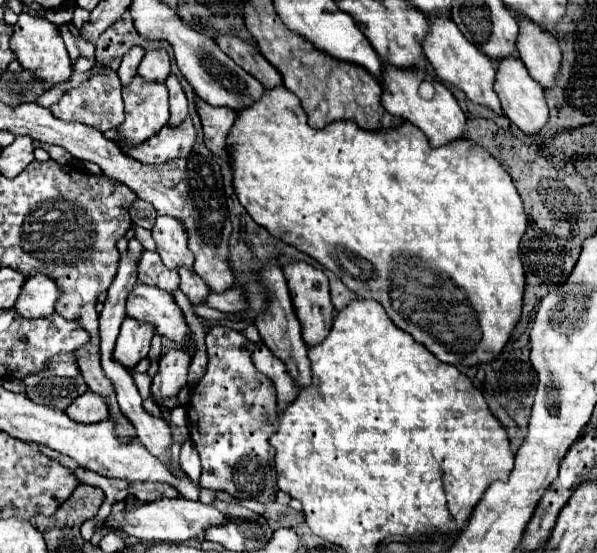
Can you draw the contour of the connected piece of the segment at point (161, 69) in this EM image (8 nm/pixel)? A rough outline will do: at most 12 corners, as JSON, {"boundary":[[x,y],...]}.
{"boundary":[[164,49],[146,53],[138,75],[164,83],[170,57]]}

